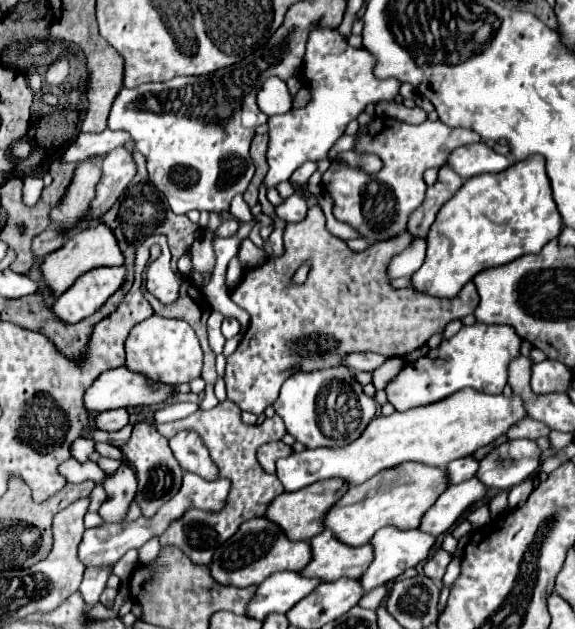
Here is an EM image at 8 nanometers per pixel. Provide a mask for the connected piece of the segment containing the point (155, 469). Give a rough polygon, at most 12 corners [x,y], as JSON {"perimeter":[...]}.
{"perimeter":[[142,419],[120,451],[138,473],[136,503],[152,517],[182,485],[168,439]]}

